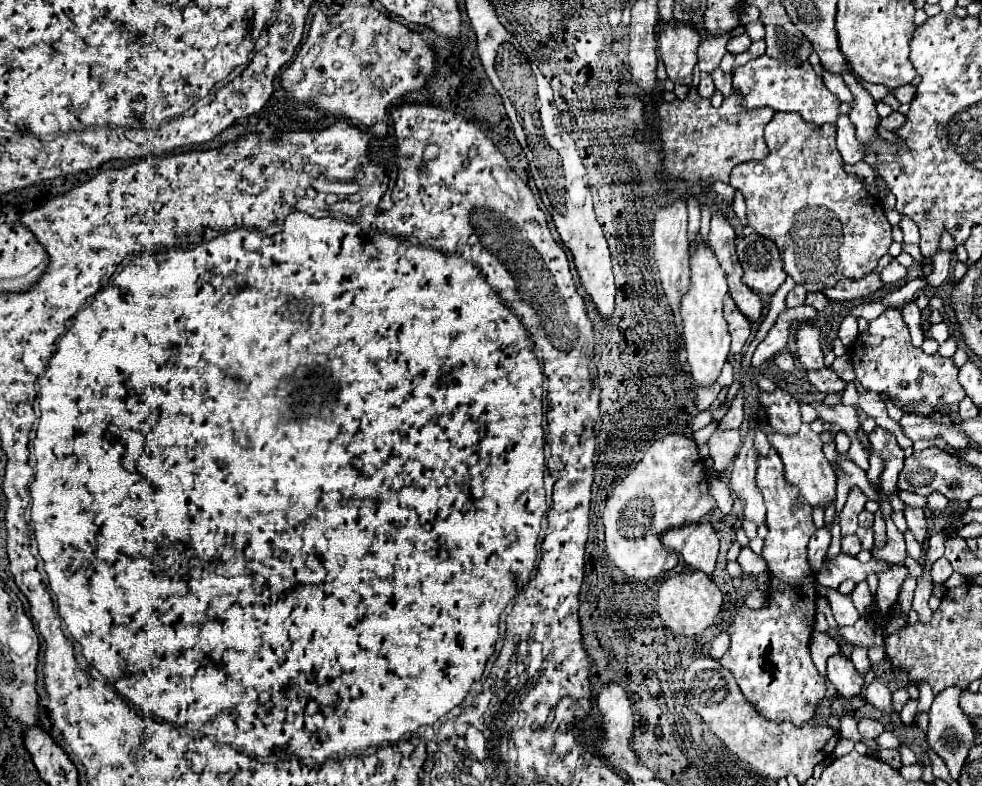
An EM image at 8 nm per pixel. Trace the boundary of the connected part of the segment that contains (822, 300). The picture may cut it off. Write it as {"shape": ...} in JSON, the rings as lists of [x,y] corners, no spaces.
{"shape":[[[810,292],[810,294],[806,296],[806,304],[814,306],[816,310],[824,310],[824,308],[828,308],[830,298],[826,298],[822,292]]]}

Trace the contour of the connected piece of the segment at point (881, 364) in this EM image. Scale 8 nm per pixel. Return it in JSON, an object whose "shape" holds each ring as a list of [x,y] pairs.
{"shape":[[[886,308],[876,320],[870,320],[868,328],[858,334],[848,348],[854,364],[856,380],[872,392],[888,392],[896,406],[912,406],[914,402],[926,402],[926,406],[952,406],[964,400],[966,392],[958,382],[958,368],[952,358],[940,354],[926,354],[910,340],[906,322],[898,308]]]}

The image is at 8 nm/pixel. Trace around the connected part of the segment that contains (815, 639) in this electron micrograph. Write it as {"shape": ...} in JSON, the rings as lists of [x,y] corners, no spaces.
{"shape":[[[812,632],[812,640],[810,640],[810,652],[812,652],[812,660],[814,660],[814,664],[816,664],[816,668],[818,668],[818,672],[822,674],[822,676],[826,676],[826,660],[832,656],[832,654],[836,654],[836,652],[840,652],[840,648],[838,648],[838,644],[836,644],[836,640],[830,636],[830,634],[826,634],[826,632]]]}

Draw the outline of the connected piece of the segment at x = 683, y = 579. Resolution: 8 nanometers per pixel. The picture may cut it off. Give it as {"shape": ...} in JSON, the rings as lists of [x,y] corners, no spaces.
{"shape":[[[680,572],[660,584],[658,600],[660,600],[658,614],[662,624],[674,630],[676,634],[694,636],[694,634],[702,634],[710,626],[710,622],[714,622],[714,618],[718,616],[722,606],[722,592],[704,572]]]}

